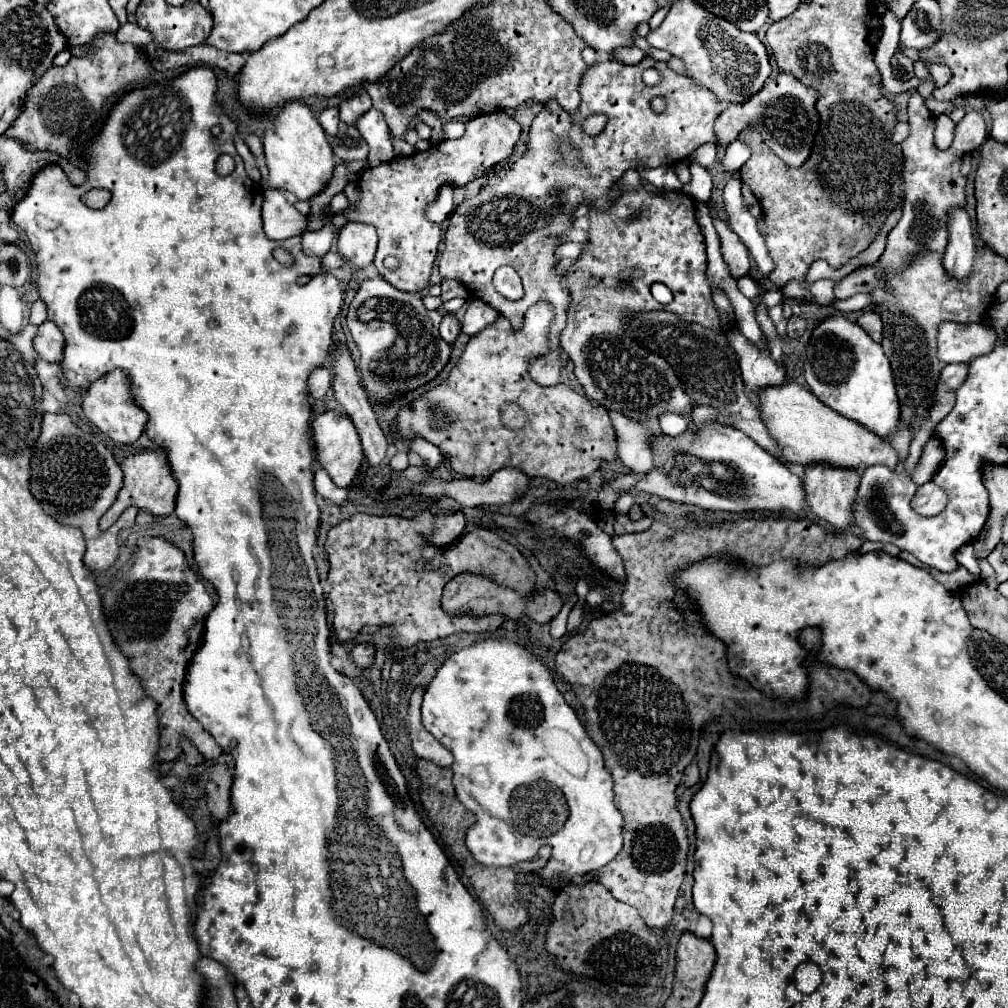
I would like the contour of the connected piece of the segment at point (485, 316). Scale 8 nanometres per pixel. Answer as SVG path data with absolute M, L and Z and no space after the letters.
M470 299L468 311L466 311L466 317L462 323L462 333L476 335L482 327L486 327L492 321L490 313L496 313L496 311L488 303L484 303L480 299Z

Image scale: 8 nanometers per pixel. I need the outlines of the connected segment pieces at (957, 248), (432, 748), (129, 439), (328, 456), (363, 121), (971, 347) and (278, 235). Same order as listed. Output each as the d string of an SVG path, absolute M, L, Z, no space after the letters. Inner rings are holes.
M954 207L948 211L948 245L944 253L944 269L948 275L962 279L972 271L974 257L976 245L968 213L964 207Z
M418 687L412 695L412 705L408 709L408 713L412 713L414 719L406 719L406 729L408 729L408 737L412 743L412 751L420 757L426 759L438 767L450 767L452 765L452 753L448 749L444 749L440 745L440 741L436 741L422 725L420 721L420 705L422 705L422 693L424 689Z
M114 369L110 373L102 375L100 379L96 379L88 387L86 397L82 401L82 409L84 409L84 415L102 433L106 433L116 443L124 443L124 445L138 441L138 437L142 435L146 421L148 421L148 415L132 401L132 395L130 395L130 389L128 389L128 377L124 377L124 371L120 371L120 369Z
M326 411L312 421L312 433L314 433L312 437L314 437L314 447L316 447L316 457L320 467L326 469L326 473L338 487L350 487L364 459L360 437L350 417L336 411Z
M370 109L362 117L358 117L356 129L360 131L360 135L370 147L370 157L368 157L370 167L394 158L393 145L390 143L390 129L384 121L384 115L378 109Z
M940 323L938 327L938 359L942 363L968 363L972 357L980 357L988 351L992 351L992 345L996 343L998 335L992 327L988 327L986 323L968 323L968 325L960 325L960 323Z
M280 191L264 193L262 219L266 235L276 241L302 235L308 229L308 217L302 215L294 205L290 205Z

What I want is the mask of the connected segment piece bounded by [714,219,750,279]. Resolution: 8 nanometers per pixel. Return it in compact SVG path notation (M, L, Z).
M714 219L714 227L720 235L720 241L722 241L722 255L724 255L724 261L728 263L730 267L730 273L732 277L742 277L748 273L750 269L750 259L748 259L748 249L744 247L744 243L740 241L740 237L736 237L734 231L730 231L730 227L720 221L720 219Z

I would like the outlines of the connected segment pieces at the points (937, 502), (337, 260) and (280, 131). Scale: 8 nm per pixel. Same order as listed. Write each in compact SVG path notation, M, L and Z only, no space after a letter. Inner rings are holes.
M928 481L922 487L918 487L918 491L912 499L912 509L924 517L938 515L938 513L942 513L944 505L948 501L946 497L948 497L946 491L942 491L934 481Z
M328 251L328 253L322 257L322 269L332 271L332 269L340 269L340 267L344 267L344 259L342 259L338 253Z
M292 101L288 105L282 107L282 113L278 113L272 121L272 125L266 129L264 137L264 157L266 157L266 165L268 165L268 181L271 189L286 189L290 193L294 193L298 199L308 201L314 193L318 193L320 189L326 187L326 183L332 177L334 171L334 153L330 149L330 143L326 139L326 133L322 129L322 125L316 121L316 117L312 115L310 107L302 101Z

